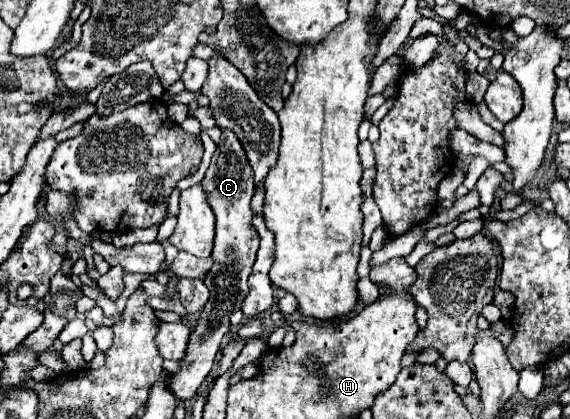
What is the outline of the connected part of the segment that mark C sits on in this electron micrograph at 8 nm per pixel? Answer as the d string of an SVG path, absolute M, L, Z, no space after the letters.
M232 130L222 132L222 140L218 148L220 148L218 162L210 164L202 182L208 204L212 206L212 212L216 216L216 238L214 238L214 250L212 250L214 264L204 278L204 284L210 290L210 300L200 312L198 324L190 334L188 350L184 358L180 360L182 366L176 372L166 374L172 394L184 402L192 400L198 394L202 382L212 370L214 356L220 350L224 336L228 334L230 316L242 308L242 300L248 294L248 276L252 272L256 250L258 250L258 232L252 226L252 208L250 208L250 200L254 196L252 168L248 164L248 158L244 154L240 140L236 138Z

